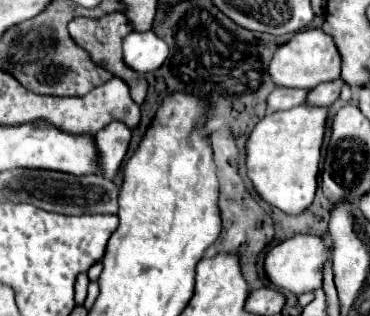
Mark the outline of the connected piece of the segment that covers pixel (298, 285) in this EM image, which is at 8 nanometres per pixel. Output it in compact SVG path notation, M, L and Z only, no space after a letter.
M296 235L268 251L264 269L266 269L266 275L274 287L288 289L296 295L302 295L302 293L316 291L322 287L322 269L324 269L324 263L330 259L330 255L332 255L332 247L326 245L320 237Z

